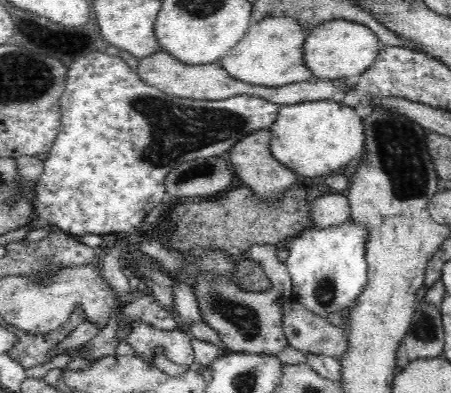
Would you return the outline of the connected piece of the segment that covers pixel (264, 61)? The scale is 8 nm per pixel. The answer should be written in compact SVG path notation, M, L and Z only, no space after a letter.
M293 17L264 18L257 24L251 23L243 39L217 62L235 80L247 84L279 88L301 81L315 83L321 78L311 73L303 61L303 44L307 34Z

